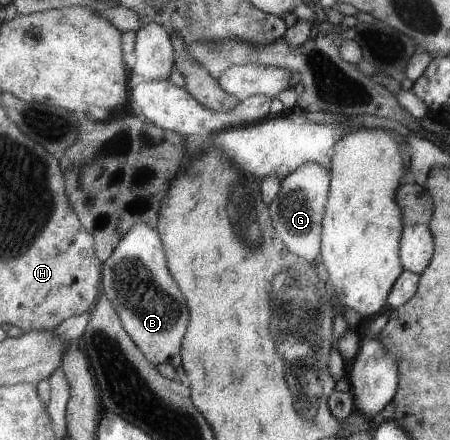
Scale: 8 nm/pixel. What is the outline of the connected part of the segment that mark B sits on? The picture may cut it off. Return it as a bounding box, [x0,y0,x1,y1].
[102,222,189,366]

